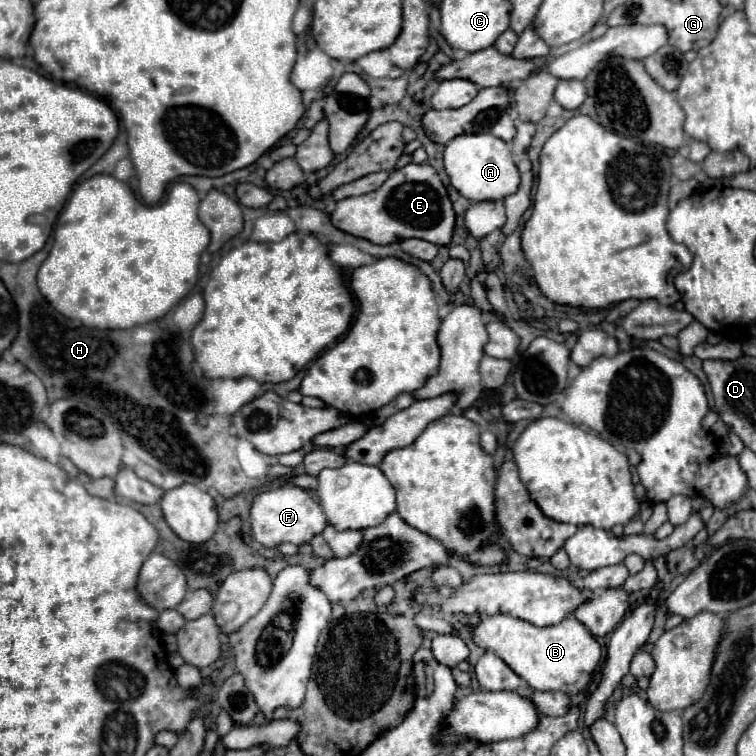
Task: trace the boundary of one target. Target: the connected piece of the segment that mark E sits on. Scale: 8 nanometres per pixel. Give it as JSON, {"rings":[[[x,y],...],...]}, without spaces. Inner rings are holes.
{"rings":[[[409,163],[403,169],[393,171],[377,191],[337,201],[331,211],[331,223],[339,231],[363,237],[377,245],[389,245],[409,237],[419,237],[435,245],[449,245],[455,225],[455,211],[437,171],[427,163]]]}

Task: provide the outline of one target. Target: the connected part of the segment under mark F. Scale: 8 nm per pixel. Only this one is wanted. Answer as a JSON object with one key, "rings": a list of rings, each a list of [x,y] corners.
{"rings":[[[283,485],[283,487],[259,493],[253,499],[249,521],[251,521],[253,537],[265,547],[277,547],[283,541],[289,541],[295,545],[309,543],[311,537],[321,533],[327,525],[321,505],[305,489],[295,485]]]}

